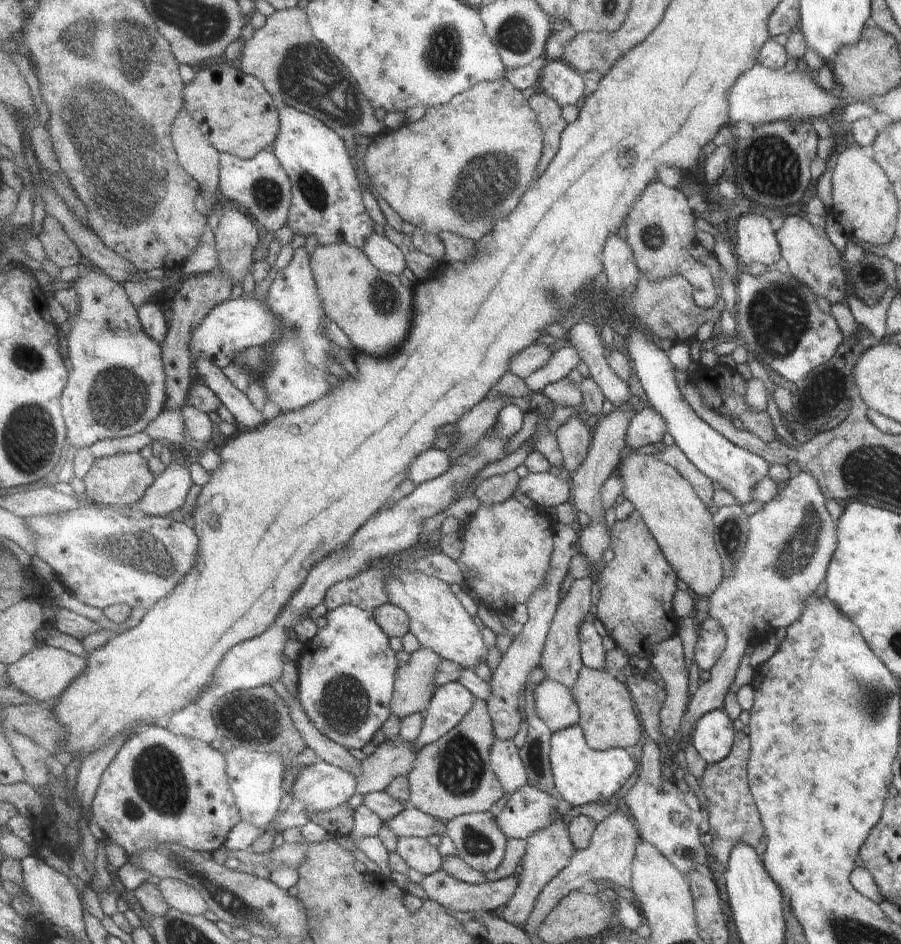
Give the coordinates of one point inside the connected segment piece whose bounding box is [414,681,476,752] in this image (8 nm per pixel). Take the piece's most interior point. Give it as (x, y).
(451, 702)

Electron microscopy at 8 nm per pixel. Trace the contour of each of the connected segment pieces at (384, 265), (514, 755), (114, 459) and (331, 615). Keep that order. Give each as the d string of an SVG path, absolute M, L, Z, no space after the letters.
M373 233L369 236L362 251L372 261L373 266L383 272L399 276L407 268L401 248L384 234Z
M496 739L490 750L492 767L500 778L506 793L513 794L522 789L528 782L525 763L520 755L520 748L513 739Z
M117 453L110 456L99 457L93 468L85 475L84 486L86 487L86 496L97 505L106 505L118 509L122 505L132 506L138 500L144 498L146 490L155 482L156 476L149 466L148 460L140 453Z
M343 605L334 611L328 611L325 618L328 620L327 625L318 628L312 642L307 644L309 653L303 654L301 662L297 662L301 664L298 684L301 686L301 706L321 734L349 750L361 749L373 740L379 728L383 728L392 715L392 700L396 692L396 674L401 666L400 660L389 646L390 636L381 628L372 611L355 605Z

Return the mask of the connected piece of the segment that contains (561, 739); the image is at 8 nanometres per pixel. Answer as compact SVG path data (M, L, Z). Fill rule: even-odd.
M581 725L553 733L550 761L557 793L574 807L605 801L608 803L623 788L623 784L639 771L639 764L625 749L598 751L588 743Z

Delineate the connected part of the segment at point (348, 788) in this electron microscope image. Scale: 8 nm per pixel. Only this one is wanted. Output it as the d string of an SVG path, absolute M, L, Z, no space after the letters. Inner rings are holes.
M317 759L316 763L303 767L293 784L294 800L288 803L287 810L281 814L275 823L279 830L292 829L305 826L310 821L310 814L319 811L330 811L345 805L355 794L358 780L346 770L332 765L323 759Z

